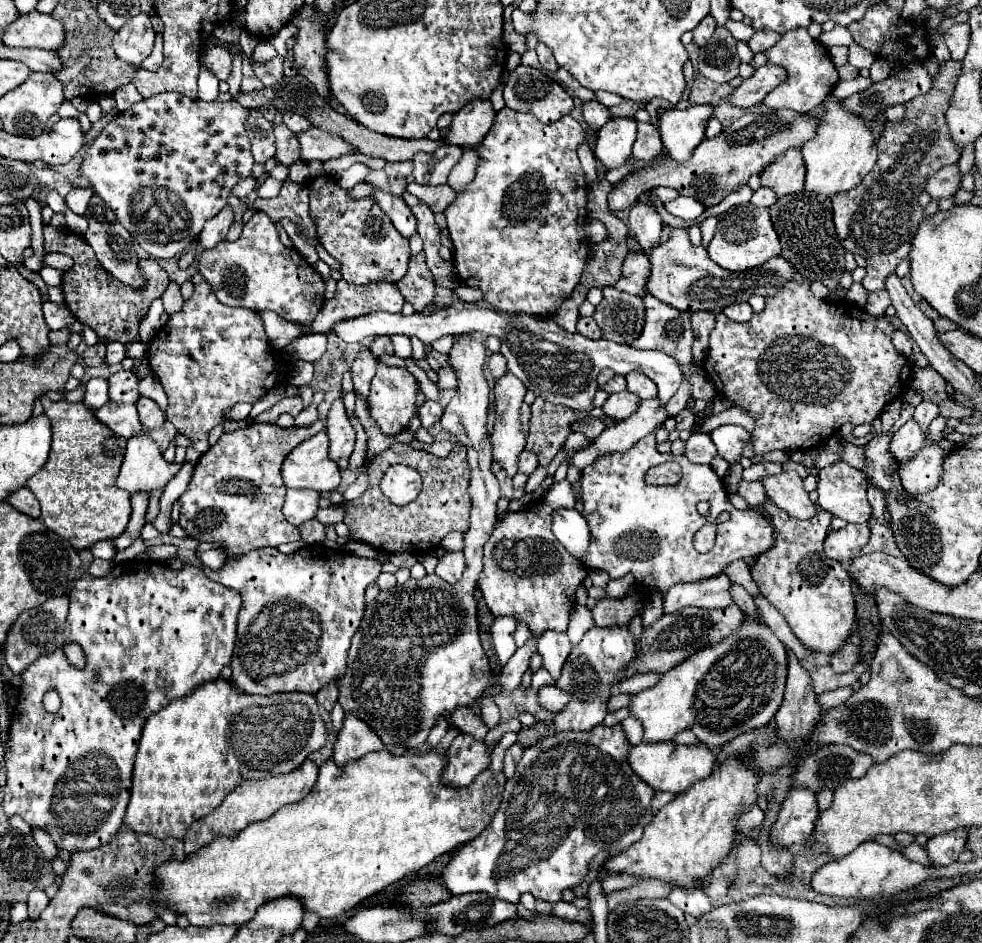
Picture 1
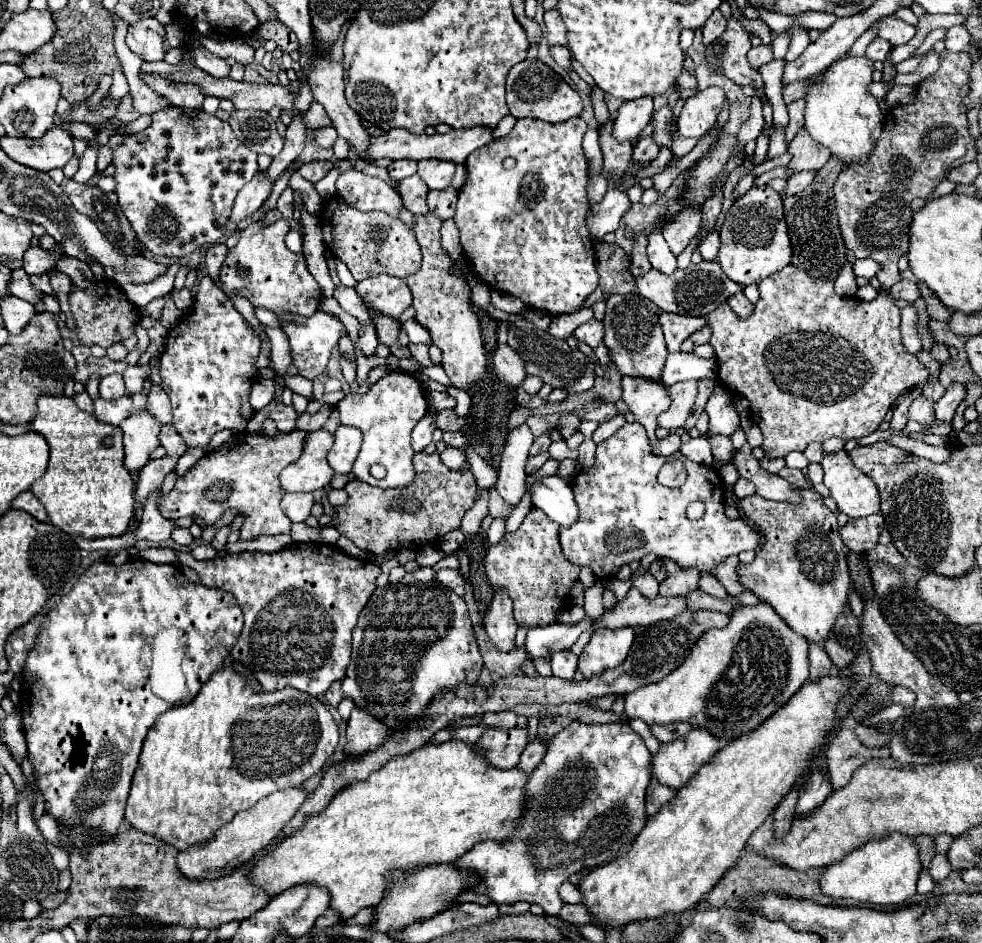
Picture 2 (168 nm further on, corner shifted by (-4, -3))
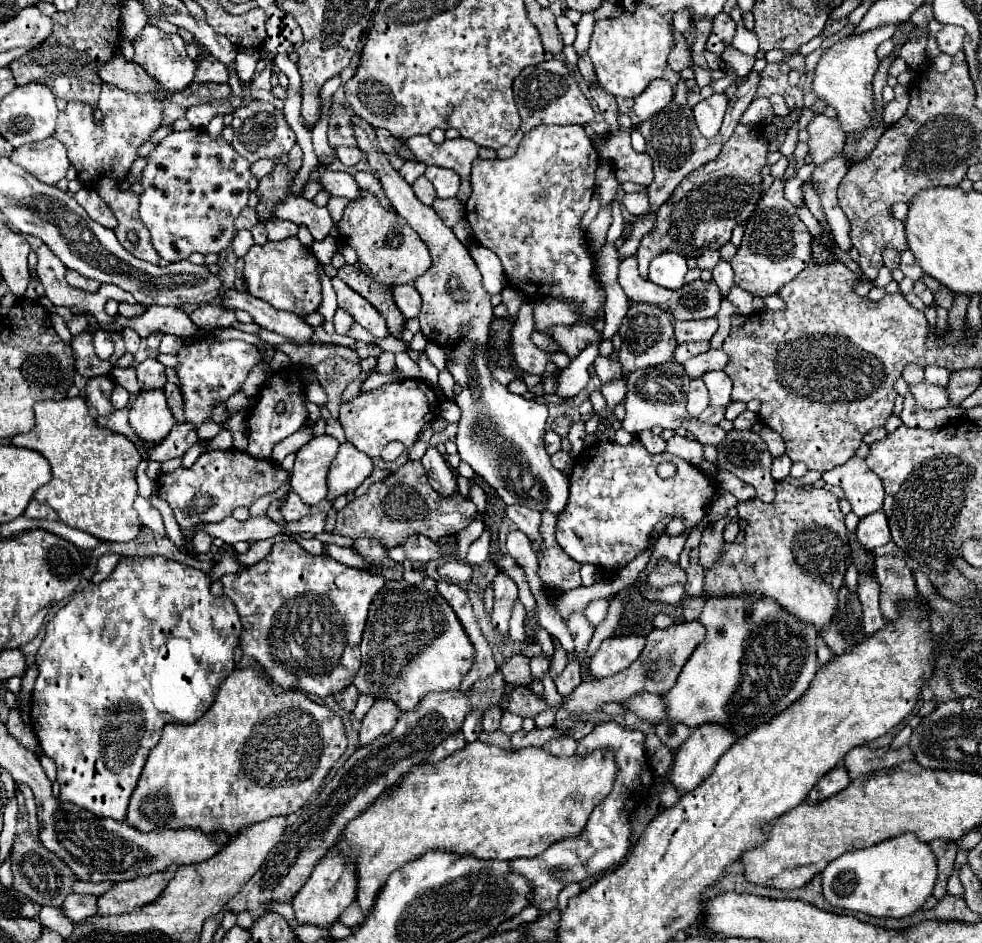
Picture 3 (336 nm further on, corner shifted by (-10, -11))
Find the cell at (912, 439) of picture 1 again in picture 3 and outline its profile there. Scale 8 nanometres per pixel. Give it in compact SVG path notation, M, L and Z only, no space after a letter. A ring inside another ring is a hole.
M926 380L920 382L918 386L912 386L910 392L924 410L938 410L938 408L948 406L948 392L940 386L928 384Z

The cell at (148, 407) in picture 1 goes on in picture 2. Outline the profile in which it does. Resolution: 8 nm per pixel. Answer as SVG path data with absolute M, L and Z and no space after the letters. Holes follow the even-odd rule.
M152 384L150 392L148 392L148 404L146 404L146 408L148 408L150 414L156 416L156 420L160 420L162 424L166 424L166 422L172 420L172 410L170 410L168 394L166 394L158 384Z

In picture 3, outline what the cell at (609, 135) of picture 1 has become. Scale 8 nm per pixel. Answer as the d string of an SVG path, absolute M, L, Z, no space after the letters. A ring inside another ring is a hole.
M654 80L654 84L650 84L642 96L634 98L634 116L638 120L638 124L648 122L654 114L658 114L660 110L664 110L672 100L672 86L666 80Z

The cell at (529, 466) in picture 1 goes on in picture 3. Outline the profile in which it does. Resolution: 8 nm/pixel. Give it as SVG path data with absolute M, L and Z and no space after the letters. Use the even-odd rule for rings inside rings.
M548 430L546 432L546 436L544 436L544 440L546 440L546 452L552 456L552 454L556 454L558 450L560 450L560 436L556 434L556 432L552 432L552 430Z

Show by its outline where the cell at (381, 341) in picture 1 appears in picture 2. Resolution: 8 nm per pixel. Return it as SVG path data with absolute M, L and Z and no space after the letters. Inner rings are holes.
M372 312L372 318L376 320L376 330L378 330L378 340L384 346L392 346L398 342L398 330L400 322L390 316L380 316L380 312Z

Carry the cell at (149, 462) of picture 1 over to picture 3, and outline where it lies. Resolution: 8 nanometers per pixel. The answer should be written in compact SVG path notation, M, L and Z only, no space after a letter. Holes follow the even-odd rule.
M162 390L138 394L134 406L130 408L130 426L140 438L138 448L144 454L156 448L164 440L164 436L170 434L174 424L176 420L174 416L170 416Z

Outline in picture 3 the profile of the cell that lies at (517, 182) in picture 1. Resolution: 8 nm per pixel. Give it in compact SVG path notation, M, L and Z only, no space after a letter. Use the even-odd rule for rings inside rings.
M540 124L524 134L518 152L508 160L482 160L472 164L472 194L466 202L466 220L472 226L474 240L492 250L504 268L504 276L524 296L564 298L570 300L578 314L586 320L594 320L598 310L606 302L606 292L592 276L594 260L586 234L580 228L582 216L590 206L590 198L596 190L594 172L598 168L598 154L584 130L584 126L546 126Z

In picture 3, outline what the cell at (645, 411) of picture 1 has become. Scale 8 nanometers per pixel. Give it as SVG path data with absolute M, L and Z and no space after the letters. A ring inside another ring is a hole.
M692 380L690 390L688 390L688 414L692 418L698 418L700 412L708 406L708 388L702 380Z

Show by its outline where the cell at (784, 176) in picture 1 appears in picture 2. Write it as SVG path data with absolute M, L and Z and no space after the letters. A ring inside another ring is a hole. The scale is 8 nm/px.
M800 128L794 140L788 146L792 160L788 164L790 170L802 172L802 170L820 170L828 162L828 148L820 148L812 136L808 136L806 128Z

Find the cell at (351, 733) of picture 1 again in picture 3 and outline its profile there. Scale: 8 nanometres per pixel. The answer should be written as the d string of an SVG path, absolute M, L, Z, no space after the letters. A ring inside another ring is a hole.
M390 700L374 702L374 706L362 718L362 726L358 734L360 746L372 744L376 738L388 734L396 726L396 718L398 718L398 710L394 708L394 704L390 704Z

